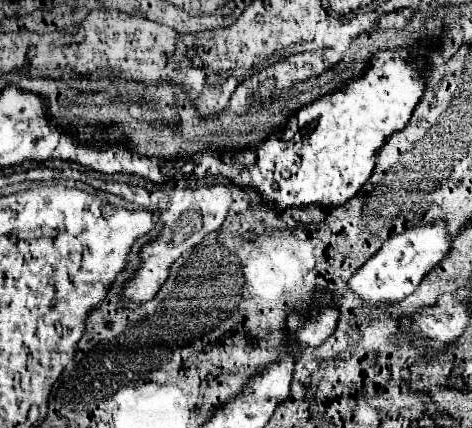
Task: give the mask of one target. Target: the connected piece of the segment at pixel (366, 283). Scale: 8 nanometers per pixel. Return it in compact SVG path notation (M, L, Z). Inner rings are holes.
M444 220L426 222L422 226L408 228L402 234L390 236L382 244L382 248L350 278L348 282L350 290L358 298L362 298L368 306L380 302L400 302L420 286L422 278L434 266L438 266L448 256L450 250L452 250L452 242Z

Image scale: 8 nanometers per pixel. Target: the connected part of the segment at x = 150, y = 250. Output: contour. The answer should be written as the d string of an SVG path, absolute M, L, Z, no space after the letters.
M108 182L106 186L108 192L112 194L120 194L122 198L126 198L128 202L136 202L138 206L142 208L148 208L148 210L160 210L160 216L164 220L164 232L162 236L144 246L142 250L142 266L140 270L134 274L134 280L126 284L126 290L124 290L124 296L134 300L136 304L142 304L150 298L154 298L154 294L160 290L160 286L166 282L168 278L168 272L170 272L170 266L172 262L186 250L190 250L192 246L196 246L206 234L218 230L224 222L224 218L228 216L228 208L232 204L232 194L230 194L230 188L224 186L224 184L218 184L218 186L202 186L194 192L170 192L170 194L164 194L160 196L160 202L158 202L158 196L152 196L152 192L148 192L144 186L132 186L132 184L124 184L124 182Z

